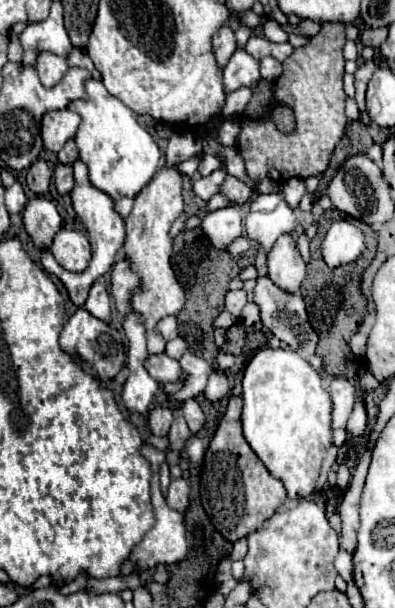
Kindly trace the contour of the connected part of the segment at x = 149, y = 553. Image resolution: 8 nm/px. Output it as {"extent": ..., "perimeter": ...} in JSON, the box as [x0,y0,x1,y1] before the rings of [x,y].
{"extent":[130,444,188,572],"perimeter":[[[144,444],[142,446],[142,454],[150,460],[152,464],[152,506],[154,506],[154,516],[156,516],[156,524],[154,528],[142,538],[142,542],[138,542],[138,546],[134,546],[134,550],[130,552],[130,562],[134,564],[134,568],[140,572],[140,570],[148,570],[152,568],[154,564],[158,562],[164,562],[164,564],[174,564],[174,562],[182,562],[186,558],[186,552],[188,552],[188,538],[186,538],[186,524],[184,524],[184,516],[176,510],[170,510],[162,492],[160,492],[160,480],[158,480],[158,468],[160,464],[166,460],[164,452],[150,446],[150,444]]]}

